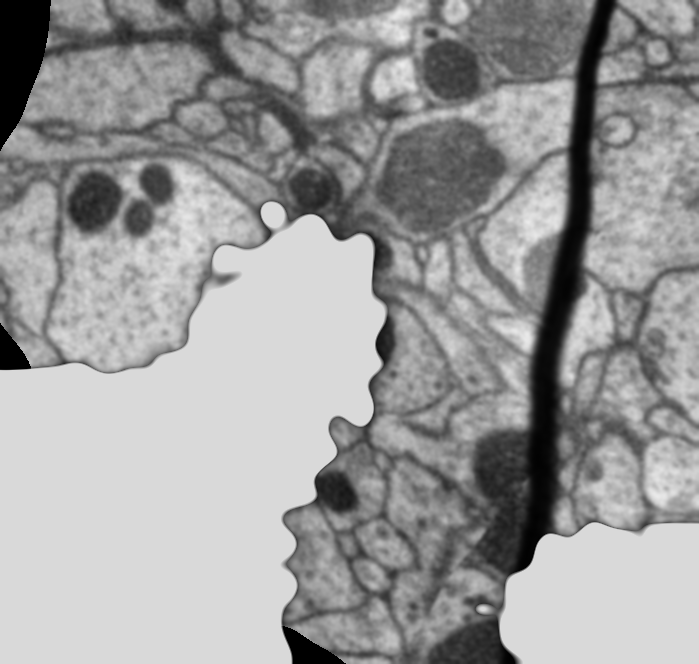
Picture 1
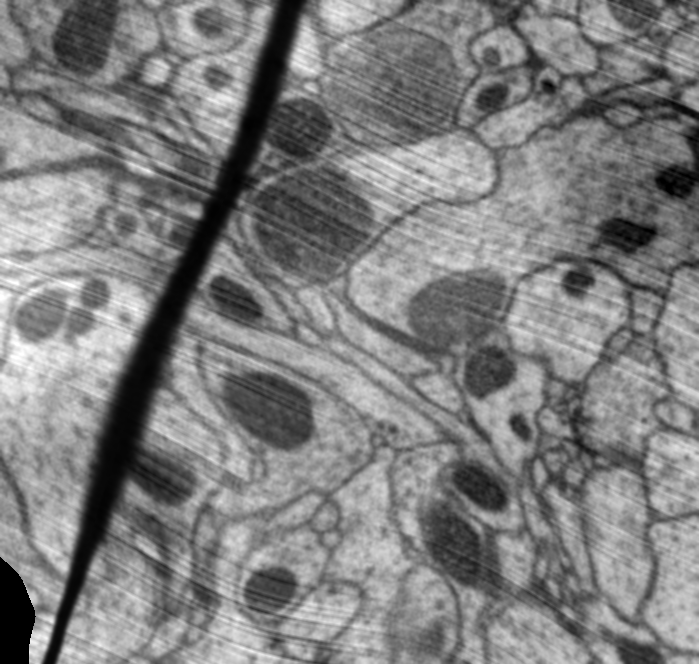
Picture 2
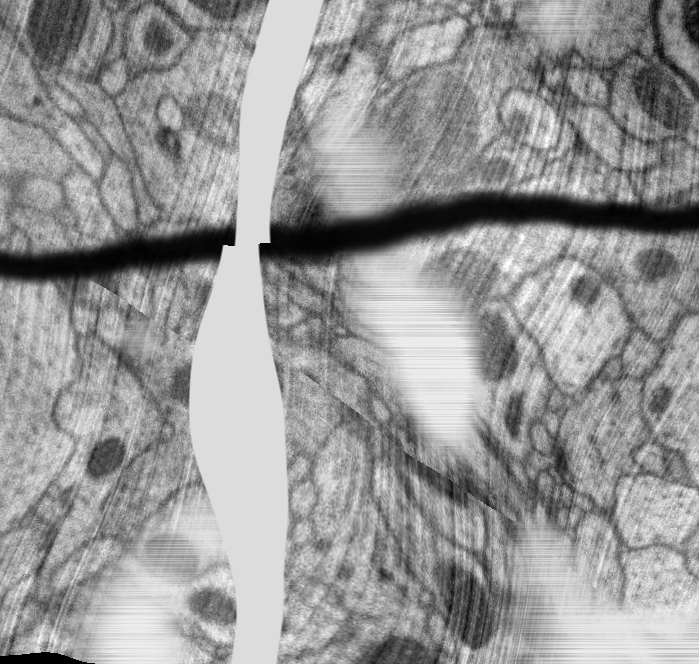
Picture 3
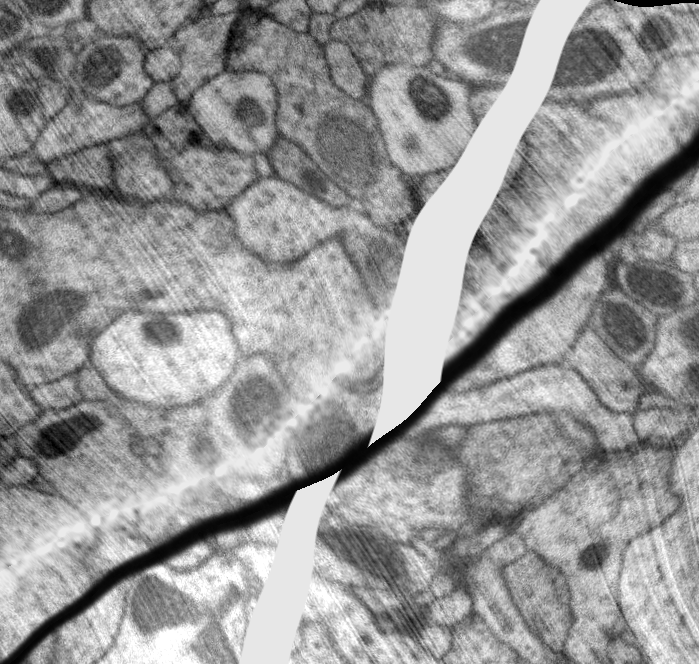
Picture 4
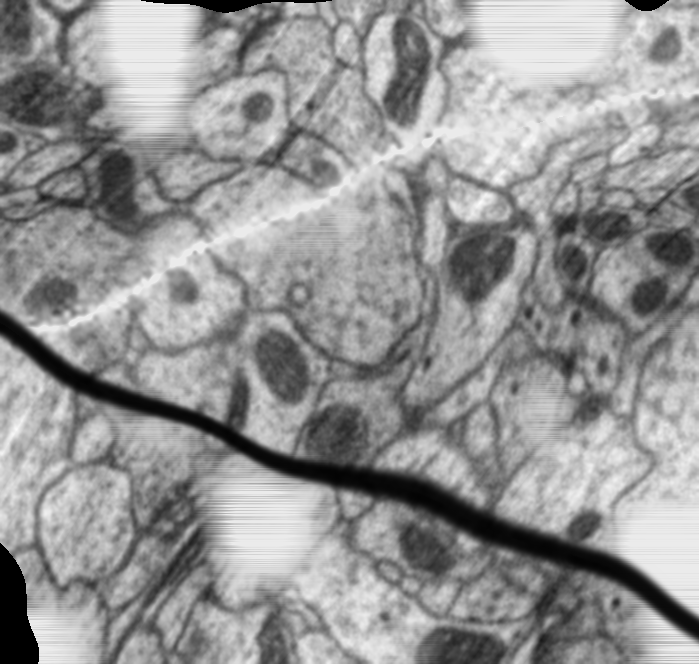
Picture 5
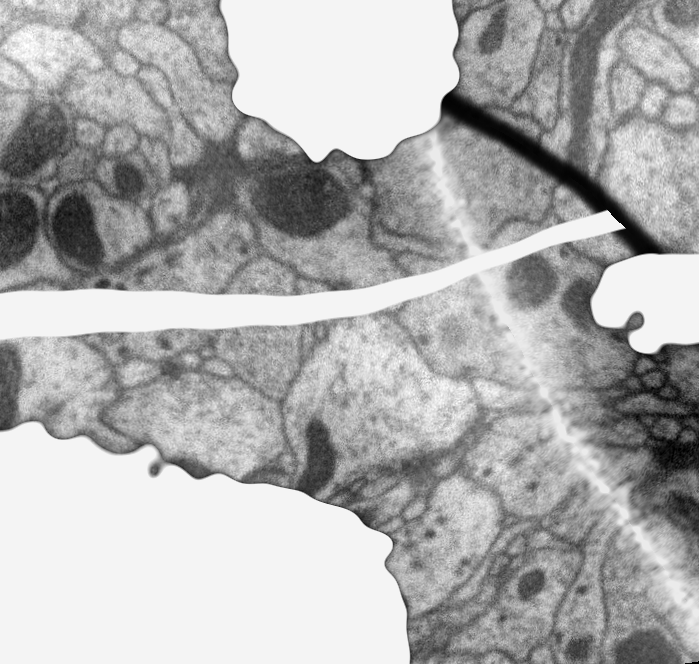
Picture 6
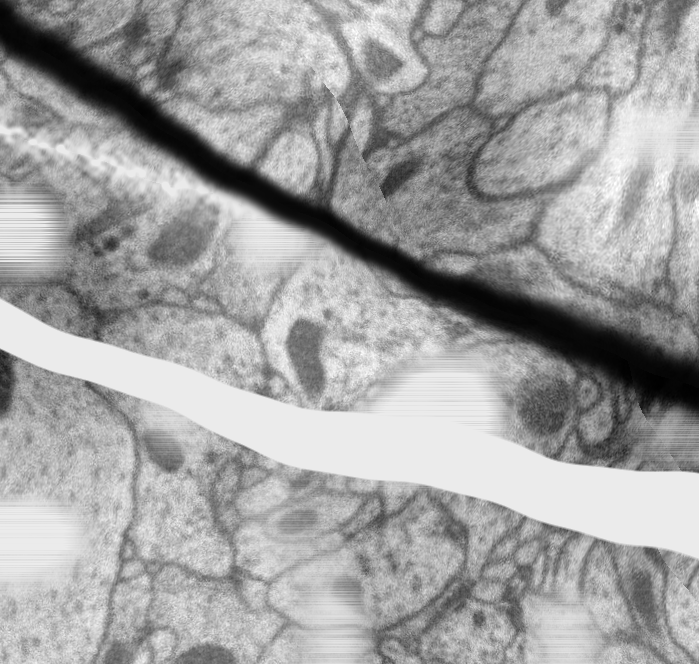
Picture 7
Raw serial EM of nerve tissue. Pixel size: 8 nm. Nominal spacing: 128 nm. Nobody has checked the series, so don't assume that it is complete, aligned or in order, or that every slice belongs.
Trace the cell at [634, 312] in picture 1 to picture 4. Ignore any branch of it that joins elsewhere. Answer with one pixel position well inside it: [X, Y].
[53, 397]

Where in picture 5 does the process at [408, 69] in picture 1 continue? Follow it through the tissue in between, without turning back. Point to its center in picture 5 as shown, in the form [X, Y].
[469, 203]

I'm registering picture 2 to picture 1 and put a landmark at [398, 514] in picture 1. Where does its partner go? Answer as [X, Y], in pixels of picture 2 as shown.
[335, 580]

